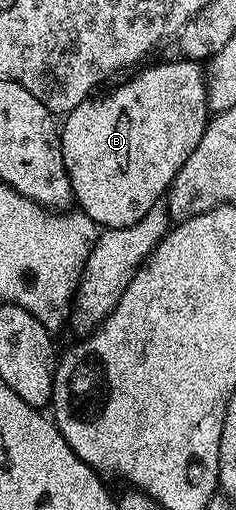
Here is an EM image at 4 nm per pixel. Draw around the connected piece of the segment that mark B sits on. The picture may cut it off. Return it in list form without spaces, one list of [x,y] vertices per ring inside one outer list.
[[[172,58],[166,64],[153,64],[118,86],[106,96],[84,100],[64,117],[60,125],[63,162],[71,182],[76,207],[102,229],[131,226],[162,203],[183,162],[191,158],[199,138],[203,138],[211,113],[207,102],[206,73],[196,60]]]

